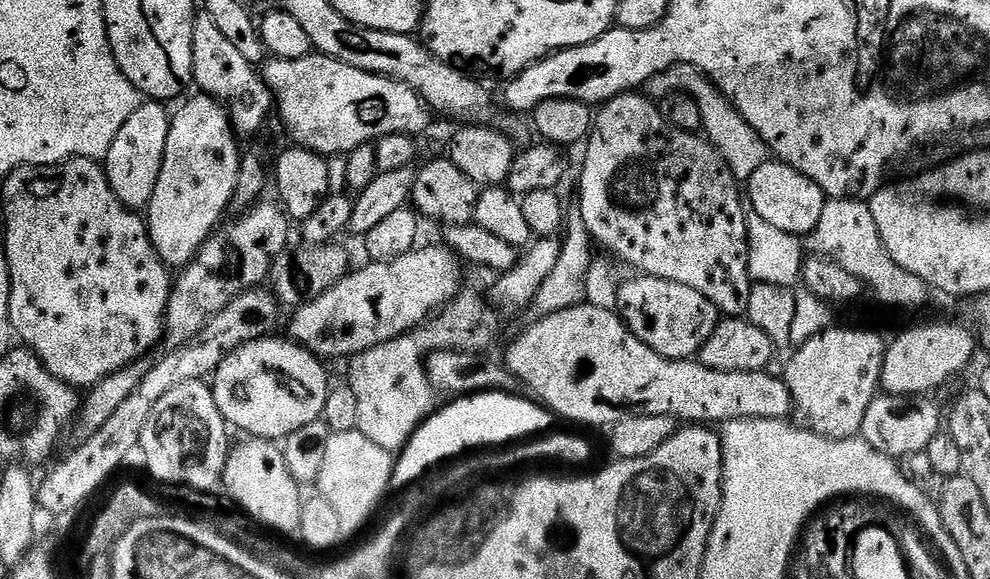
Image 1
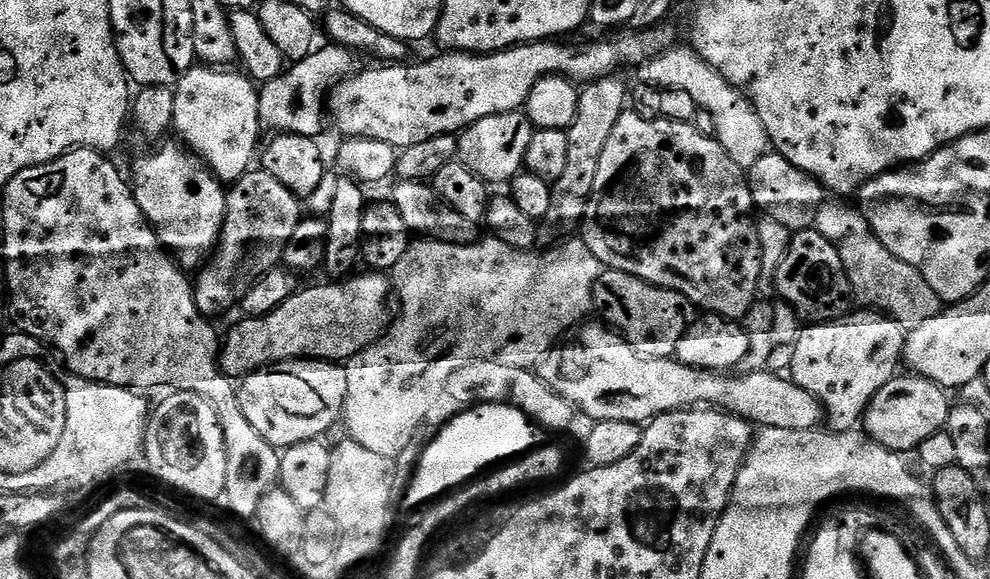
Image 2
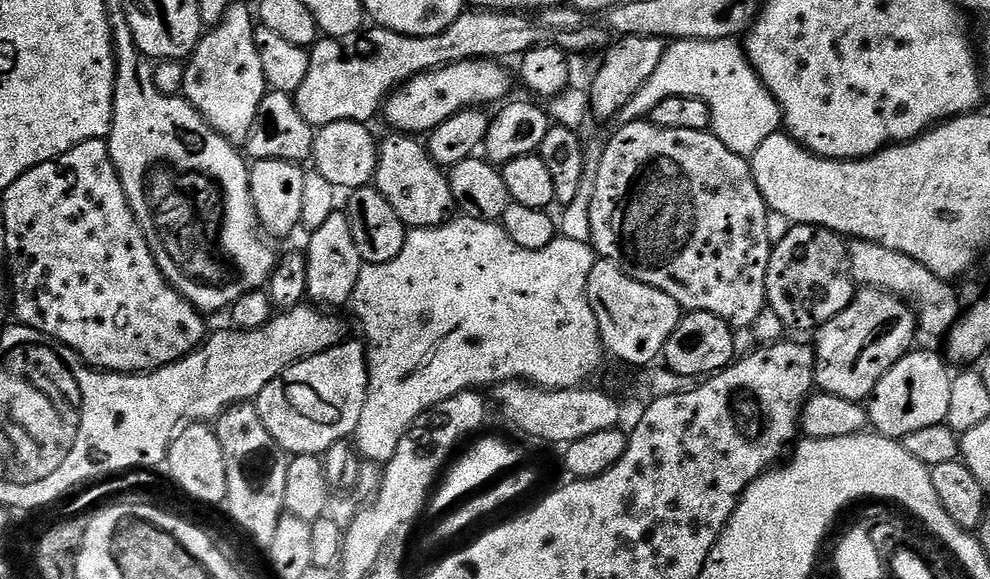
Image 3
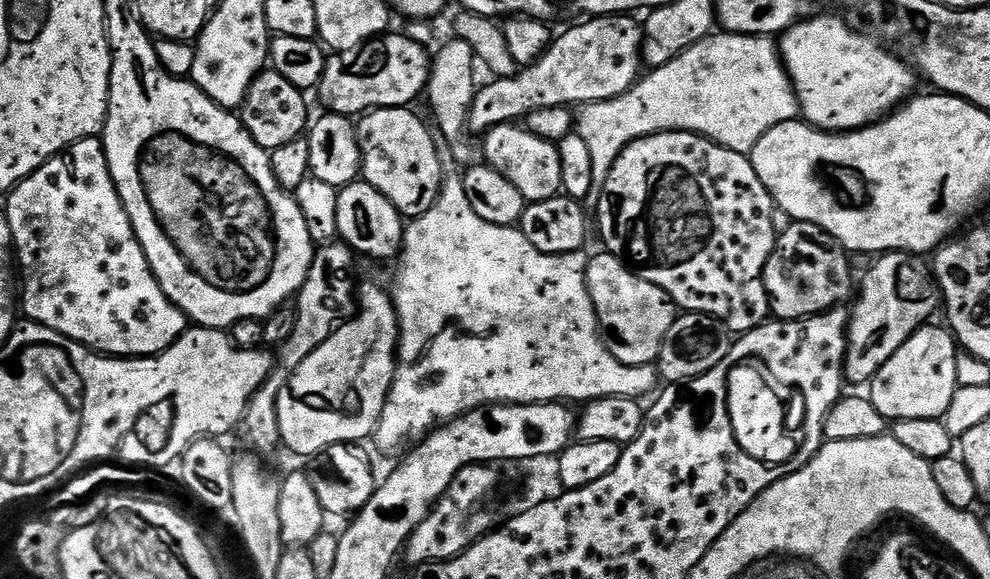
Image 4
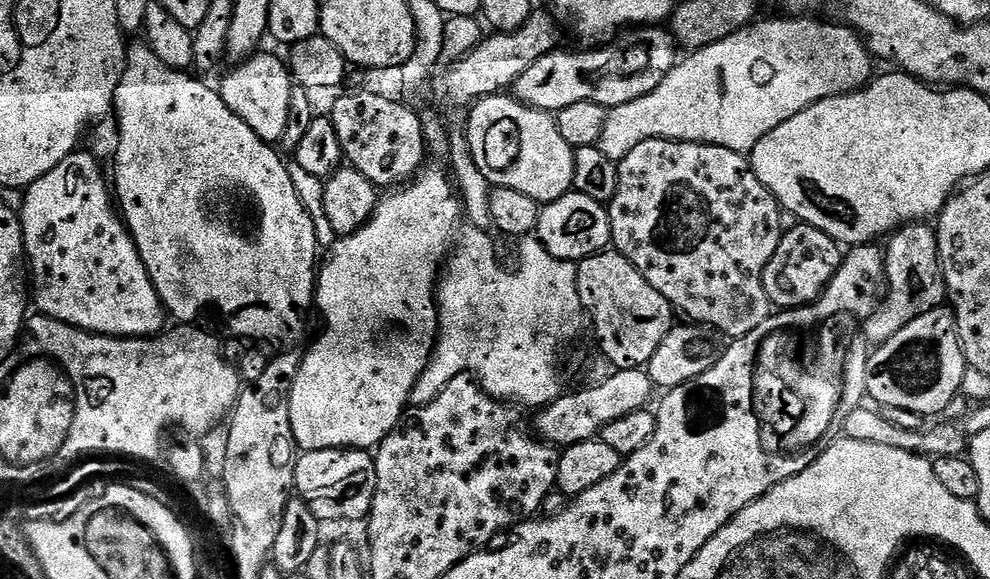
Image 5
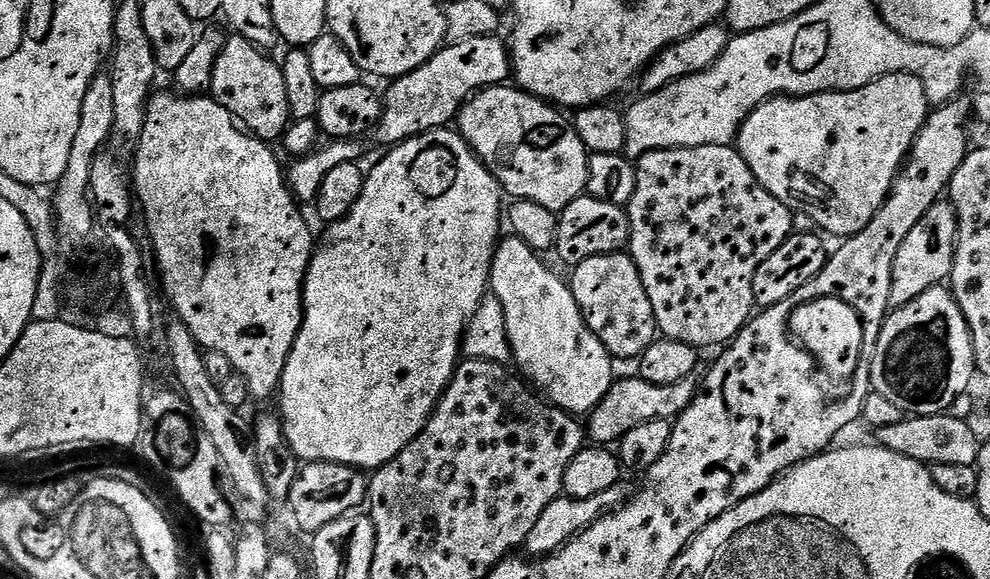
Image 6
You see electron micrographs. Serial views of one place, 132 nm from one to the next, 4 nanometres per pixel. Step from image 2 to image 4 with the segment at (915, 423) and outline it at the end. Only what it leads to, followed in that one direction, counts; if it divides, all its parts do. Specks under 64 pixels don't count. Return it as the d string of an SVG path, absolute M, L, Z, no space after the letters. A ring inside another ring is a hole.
M925 326L918 329L906 342L902 342L902 346L898 346L898 350L894 350L894 354L884 366L882 370L878 370L878 374L870 381L870 399L874 402L874 410L878 410L878 414L882 414L885 421L895 422L905 420L906 418L934 418L939 420L947 414L947 407L954 399L954 394L958 387L958 345L955 336L947 327L932 328L933 326Z

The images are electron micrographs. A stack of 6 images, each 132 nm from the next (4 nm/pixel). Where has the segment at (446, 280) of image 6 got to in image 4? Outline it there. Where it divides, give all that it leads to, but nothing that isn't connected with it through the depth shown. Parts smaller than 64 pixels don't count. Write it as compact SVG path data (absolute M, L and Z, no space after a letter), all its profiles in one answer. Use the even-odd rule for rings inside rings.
M361 283L358 288L359 308L351 320L330 334L326 342L302 362L277 398L278 430L283 447L300 456L315 457L331 444L355 445L375 433L382 418L382 406L388 401L392 375L396 372L400 325L396 323L396 307L387 287Z

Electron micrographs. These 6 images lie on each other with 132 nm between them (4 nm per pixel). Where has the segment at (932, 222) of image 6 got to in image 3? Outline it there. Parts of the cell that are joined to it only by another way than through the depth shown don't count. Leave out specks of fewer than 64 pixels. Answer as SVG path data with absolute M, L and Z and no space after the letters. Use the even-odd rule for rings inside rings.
M861 287L850 306L815 333L815 387L838 398L867 401L890 366L897 364L913 347L915 336L918 336L916 317L900 297L881 288Z

